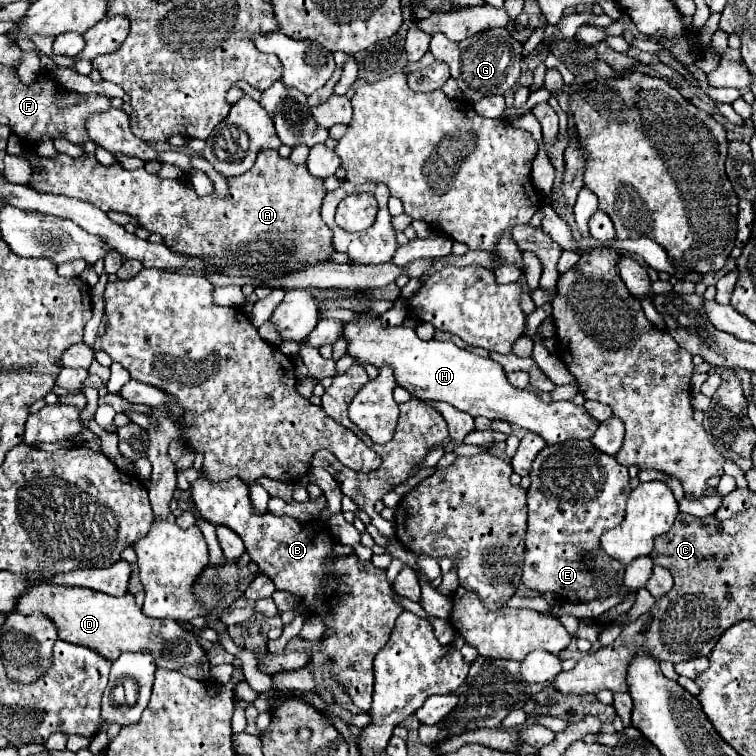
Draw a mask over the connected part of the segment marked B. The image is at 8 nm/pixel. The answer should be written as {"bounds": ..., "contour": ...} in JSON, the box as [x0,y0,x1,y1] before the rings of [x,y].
{"bounds":[192,478,404,712],"contour":[[[198,478],[192,484],[192,500],[196,504],[196,510],[208,522],[224,524],[242,538],[250,560],[256,562],[260,572],[266,574],[276,584],[276,590],[286,590],[290,594],[298,594],[302,598],[302,604],[308,608],[308,612],[318,614],[324,620],[326,630],[334,632],[334,634],[324,636],[324,640],[320,644],[320,652],[330,658],[330,662],[332,662],[330,674],[336,680],[336,684],[340,688],[344,688],[344,692],[350,696],[350,700],[360,710],[368,712],[370,704],[372,704],[372,688],[374,688],[374,672],[372,672],[374,654],[388,642],[394,622],[400,616],[400,612],[404,610],[400,606],[400,602],[396,600],[396,592],[394,592],[392,584],[386,578],[386,570],[376,568],[372,562],[360,564],[356,554],[334,558],[332,548],[334,548],[336,540],[324,522],[316,522],[316,520],[300,522],[296,518],[274,516],[270,512],[264,512],[264,516],[260,516],[260,512],[256,512],[252,508],[252,500],[248,500],[248,484],[244,484],[240,478],[230,478],[230,480],[218,482],[218,484],[214,484],[206,478]]]}

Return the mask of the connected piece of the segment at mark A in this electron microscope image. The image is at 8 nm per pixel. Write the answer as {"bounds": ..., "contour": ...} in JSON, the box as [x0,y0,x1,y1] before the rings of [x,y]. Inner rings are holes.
{"bounds":[28,150,336,280],"contour":[[[278,150],[260,152],[248,172],[228,178],[228,192],[224,196],[214,192],[198,196],[184,178],[164,180],[148,174],[144,168],[126,170],[120,162],[102,166],[88,154],[80,158],[66,154],[56,158],[38,156],[28,186],[38,192],[90,202],[104,212],[116,210],[134,216],[142,228],[160,234],[172,252],[208,260],[208,264],[224,268],[220,272],[224,276],[272,280],[272,276],[296,272],[304,264],[332,260],[336,252],[332,248],[332,230],[320,218],[320,206],[326,196],[324,180],[312,176],[306,164],[292,164],[288,158],[282,158]],[[234,268],[244,270],[244,274],[232,274]]]}

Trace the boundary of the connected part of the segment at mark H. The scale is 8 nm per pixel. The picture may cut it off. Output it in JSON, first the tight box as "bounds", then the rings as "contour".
{"bounds":[342,312,598,444],"contour":[[[356,312],[356,318],[358,320],[344,324],[342,338],[348,342],[346,354],[350,354],[360,366],[372,364],[376,368],[392,368],[398,386],[406,388],[420,400],[448,402],[472,418],[484,416],[516,424],[524,430],[540,434],[546,444],[558,444],[570,438],[592,438],[598,428],[598,422],[584,410],[584,406],[576,406],[570,400],[544,402],[532,390],[518,390],[510,386],[502,366],[490,358],[474,356],[452,342],[424,342],[416,336],[414,328],[408,326],[384,328],[380,324],[380,316],[370,312]]]}

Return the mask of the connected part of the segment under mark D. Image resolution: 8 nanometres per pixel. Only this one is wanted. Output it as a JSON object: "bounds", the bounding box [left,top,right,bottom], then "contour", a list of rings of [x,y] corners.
{"bounds":[16,574,210,682],"contour":[[[34,574],[30,576],[34,578],[34,586],[18,600],[16,610],[22,614],[44,614],[48,616],[56,628],[58,628],[58,636],[64,642],[70,644],[78,644],[78,646],[86,646],[90,650],[96,650],[100,656],[104,656],[106,660],[114,662],[122,652],[148,652],[152,656],[156,656],[156,666],[158,668],[166,668],[166,670],[176,670],[182,672],[194,680],[206,682],[210,678],[210,662],[206,658],[206,650],[200,646],[200,642],[196,640],[196,636],[188,630],[184,630],[176,620],[156,620],[150,616],[144,616],[140,606],[134,602],[132,594],[124,594],[124,596],[108,596],[102,592],[94,592],[88,588],[66,588],[66,586],[56,586],[50,582],[48,574]]]}

